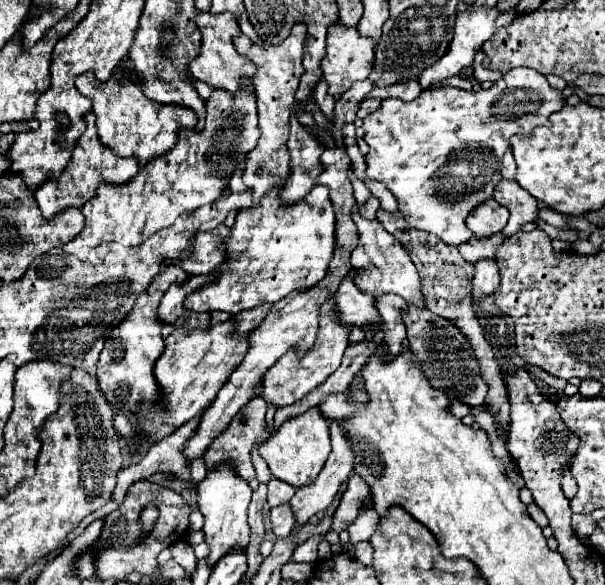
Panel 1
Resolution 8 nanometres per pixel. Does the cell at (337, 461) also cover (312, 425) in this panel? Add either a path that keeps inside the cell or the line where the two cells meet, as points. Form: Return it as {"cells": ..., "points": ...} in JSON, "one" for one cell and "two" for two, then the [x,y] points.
{"cells":"two","points":[[297,489],[316,481],[318,474],[322,471],[330,455],[331,438],[329,423]]}

